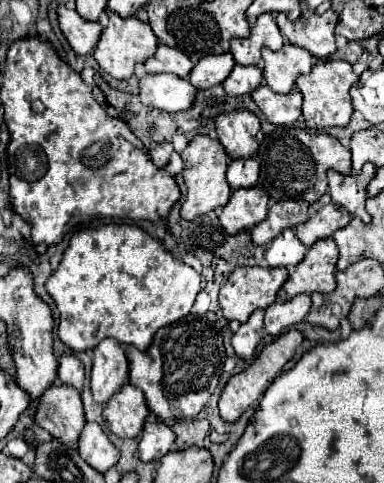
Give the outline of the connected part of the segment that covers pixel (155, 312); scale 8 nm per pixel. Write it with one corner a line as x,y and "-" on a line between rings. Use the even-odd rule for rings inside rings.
102,225
94,229
82,229
72,235
58,269
46,281
46,291
56,301
60,311
58,337
72,351
88,351
106,337
134,345
138,349
148,349
154,333
160,327
170,325
190,313
200,291
200,283
200,273
180,259
174,259
172,253
166,251
162,243
150,237
144,229
136,225

